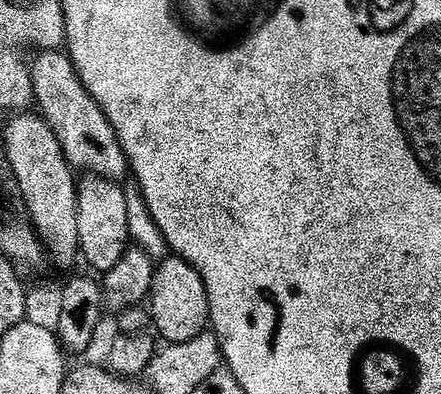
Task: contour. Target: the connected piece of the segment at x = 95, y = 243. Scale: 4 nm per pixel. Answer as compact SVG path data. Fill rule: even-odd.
M87 176L78 183L77 236L82 261L87 261L98 272L117 268L117 260L125 256L131 238L131 210L127 207L124 187L104 178Z

